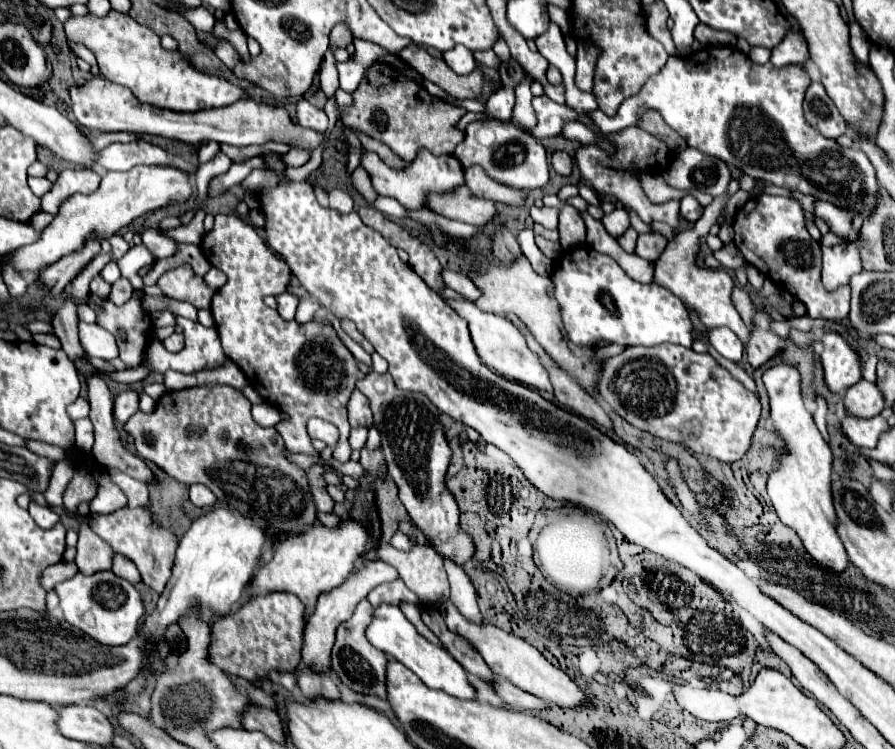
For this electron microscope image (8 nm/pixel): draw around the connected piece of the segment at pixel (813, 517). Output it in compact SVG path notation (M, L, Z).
M780 363L764 371L764 385L770 395L770 417L774 421L776 431L782 435L788 447L786 455L782 457L780 469L770 473L768 497L774 505L778 519L798 533L806 551L816 562L836 573L842 573L850 561L836 533L838 515L834 511L830 479L832 453L828 443L822 439L820 431L816 429L812 415L804 407L800 395L800 373L794 367Z

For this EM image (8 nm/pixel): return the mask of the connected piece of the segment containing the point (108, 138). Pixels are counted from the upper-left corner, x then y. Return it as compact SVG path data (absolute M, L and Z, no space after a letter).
M94 132L93 135L89 135L89 140L92 143L94 149L99 152L108 145L115 143L118 141L119 133L112 132L112 133L101 133L101 132Z

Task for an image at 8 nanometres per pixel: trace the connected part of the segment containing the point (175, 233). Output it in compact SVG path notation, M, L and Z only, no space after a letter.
M198 211L193 220L186 226L180 226L172 230L159 229L163 235L172 237L175 241L181 243L191 243L200 246L205 235L203 221L205 213Z

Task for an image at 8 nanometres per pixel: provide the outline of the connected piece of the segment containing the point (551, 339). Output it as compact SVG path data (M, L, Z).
M514 259L514 263L510 265L490 261L484 271L472 267L468 271L468 277L482 291L480 299L476 301L478 307L486 311L494 311L494 313L514 313L528 327L534 339L544 347L544 351L564 371L568 371L574 377L574 381L578 381L586 391L590 393L594 391L594 379L598 379L598 371L602 363L590 361L592 349L582 351L582 347L574 347L574 343L570 343L562 335L562 319L558 319L558 307L554 307L554 299L550 299L548 295L548 287L550 287L548 277L538 275L528 261L518 261L518 259Z

